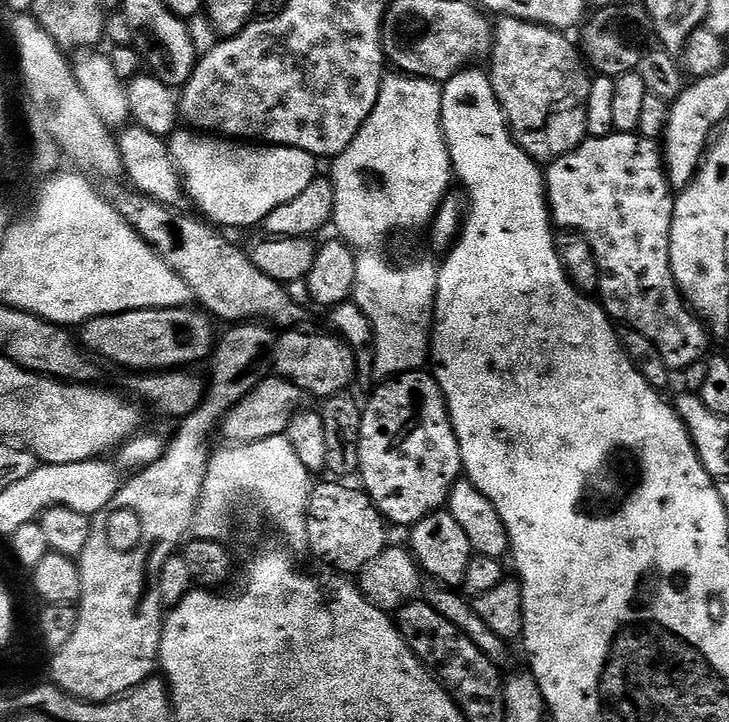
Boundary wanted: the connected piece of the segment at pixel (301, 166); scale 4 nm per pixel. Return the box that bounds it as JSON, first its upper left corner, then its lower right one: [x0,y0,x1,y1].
[167,130,318,229]

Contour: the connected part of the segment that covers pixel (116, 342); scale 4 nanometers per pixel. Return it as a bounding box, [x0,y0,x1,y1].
[83,307,214,374]

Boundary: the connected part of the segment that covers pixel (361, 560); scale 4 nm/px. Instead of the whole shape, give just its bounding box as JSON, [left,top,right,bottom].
[308,482,390,574]

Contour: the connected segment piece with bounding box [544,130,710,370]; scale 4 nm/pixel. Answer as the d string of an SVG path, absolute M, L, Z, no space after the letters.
M613 130L608 136L585 138L575 150L547 165L544 194L548 198L548 215L553 225L557 229L569 228L577 232L588 243L596 259L596 268L600 271L599 299L609 317L646 334L646 338L658 346L668 369L688 368L696 363L699 365L705 359L704 351L708 348L710 333L695 312L685 304L674 282L668 247L676 201L674 189L664 174L661 149L653 141L631 132Z

